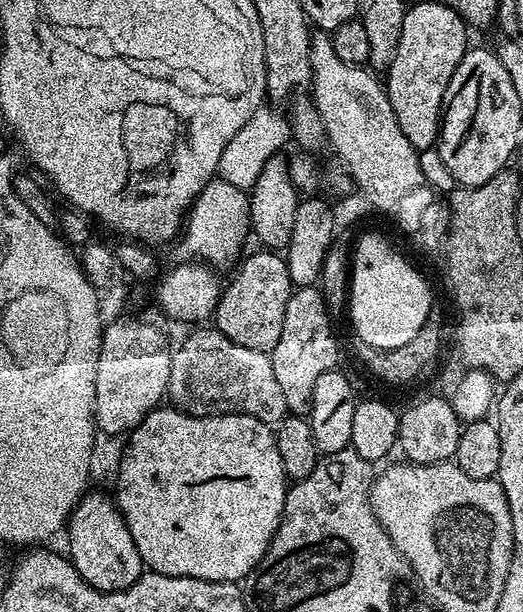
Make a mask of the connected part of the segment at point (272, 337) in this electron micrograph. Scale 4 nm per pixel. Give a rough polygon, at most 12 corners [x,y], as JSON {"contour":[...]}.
{"contour":[[277,250],[237,264],[212,319],[236,345],[269,353],[292,284]]}

